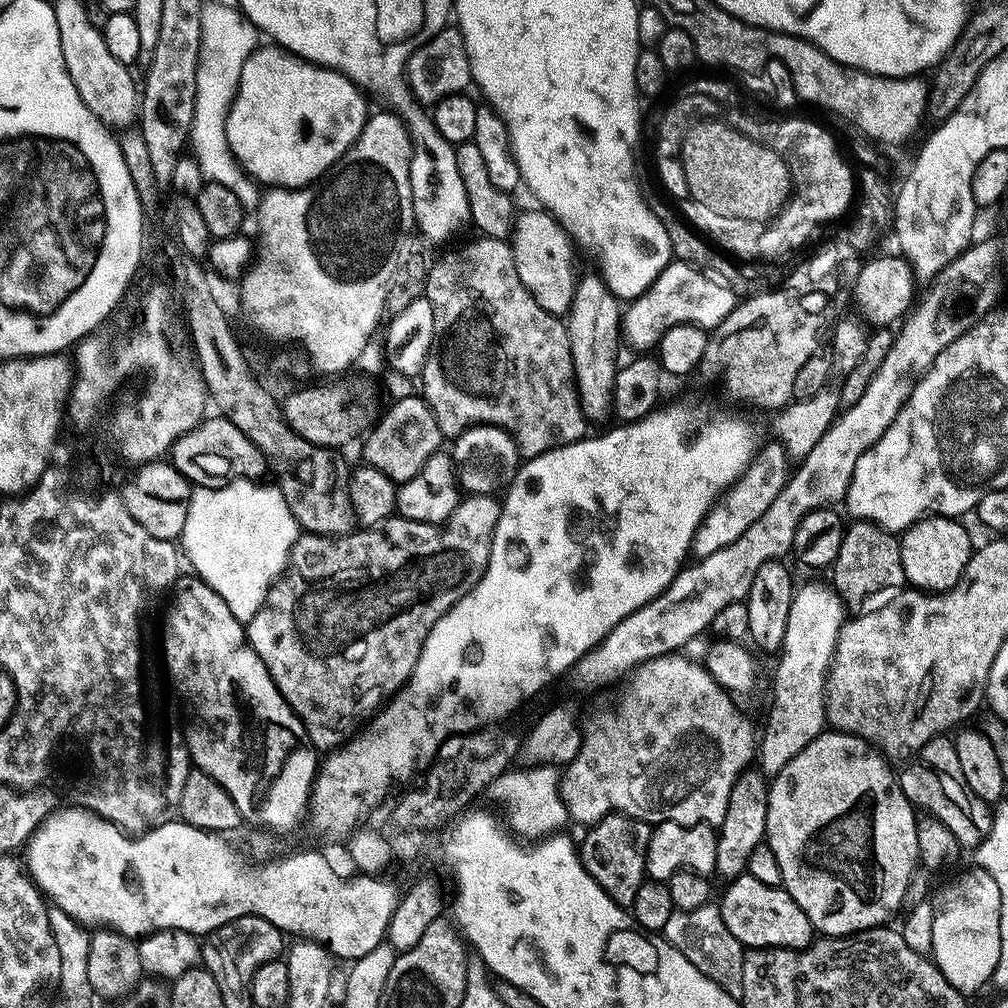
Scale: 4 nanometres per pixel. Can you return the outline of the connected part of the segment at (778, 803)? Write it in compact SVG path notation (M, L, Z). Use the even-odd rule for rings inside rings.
M825 730L802 750L786 762L780 772L771 777L768 786L768 809L766 810L766 842L770 850L774 850L774 858L778 858L778 870L782 870L782 886L802 906L806 918L810 918L813 929L824 936L854 936L868 928L878 928L889 923L888 920L896 911L901 911L903 894L910 881L910 872L918 865L918 830L916 821L918 812L900 789L897 773L892 773L893 765L868 741L849 732Z

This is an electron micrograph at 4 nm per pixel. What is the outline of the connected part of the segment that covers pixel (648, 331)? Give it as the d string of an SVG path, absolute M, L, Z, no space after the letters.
M673 259L658 274L656 281L623 309L622 332L636 348L655 349L662 334L679 324L696 324L705 330L715 330L733 312L738 296L727 285L707 277L706 271L694 264Z

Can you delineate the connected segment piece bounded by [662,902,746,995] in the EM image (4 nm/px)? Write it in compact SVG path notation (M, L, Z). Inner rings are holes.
M709 902L692 910L675 909L666 922L662 935L668 944L674 945L688 961L693 962L694 966L697 966L698 970L706 974L716 985L722 986L732 995L741 993L746 949L734 934L726 929L719 905Z

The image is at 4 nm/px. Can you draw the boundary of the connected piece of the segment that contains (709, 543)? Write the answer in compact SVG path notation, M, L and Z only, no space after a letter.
M779 442L765 443L756 455L749 468L744 471L739 480L717 500L716 505L706 514L706 518L698 526L692 539L692 552L697 557L709 556L742 538L766 510L770 510L770 502L778 498L778 494L788 484L790 475L790 457L787 448Z

